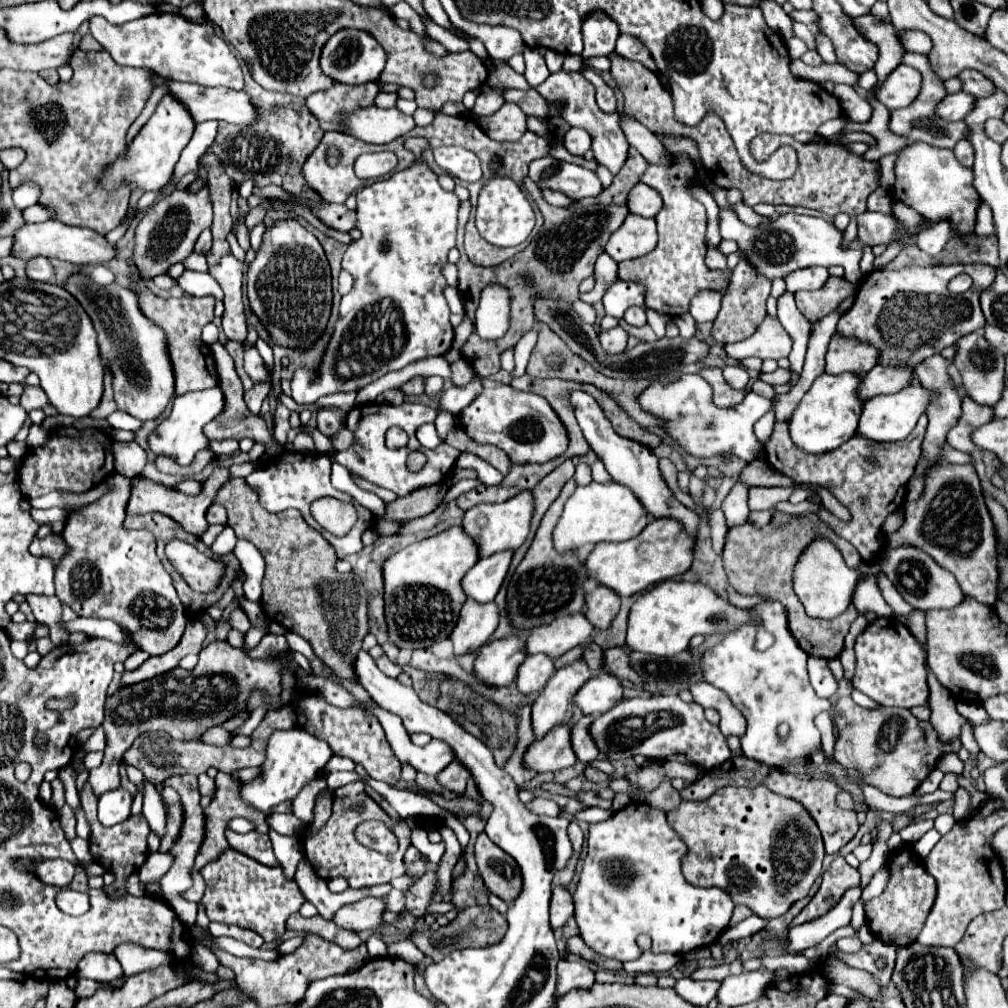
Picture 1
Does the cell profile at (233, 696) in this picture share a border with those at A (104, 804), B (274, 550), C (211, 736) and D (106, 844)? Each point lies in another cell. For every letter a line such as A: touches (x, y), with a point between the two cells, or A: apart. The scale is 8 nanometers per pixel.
A: touches (108, 790)
B: apart
C: touches (206, 729)
D: touches (91, 790)

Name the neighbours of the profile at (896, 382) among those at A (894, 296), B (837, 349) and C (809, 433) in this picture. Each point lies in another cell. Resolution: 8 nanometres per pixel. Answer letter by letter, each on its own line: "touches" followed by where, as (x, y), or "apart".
A: touches (896, 364)
B: touches (869, 369)
C: touches (856, 390)

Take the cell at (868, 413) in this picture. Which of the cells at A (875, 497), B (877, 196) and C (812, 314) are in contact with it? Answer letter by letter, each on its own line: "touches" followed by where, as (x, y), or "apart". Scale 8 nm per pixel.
A: touches (891, 441)
B: apart
C: apart

